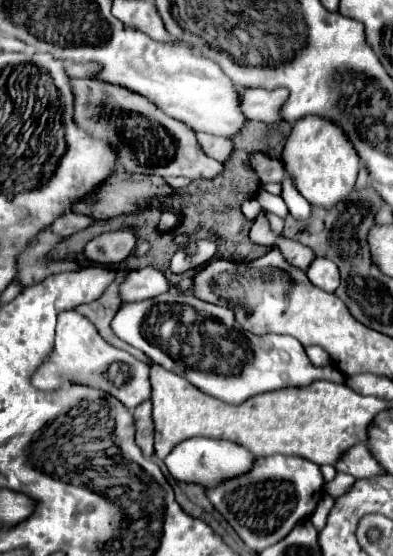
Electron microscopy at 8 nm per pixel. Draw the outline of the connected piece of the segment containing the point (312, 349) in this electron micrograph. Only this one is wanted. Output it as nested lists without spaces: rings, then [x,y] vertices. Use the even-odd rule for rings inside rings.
[[[309,346],[307,348],[307,354],[309,354],[309,358],[311,358],[311,362],[315,366],[327,366],[327,364],[331,364],[329,354],[321,346]]]

